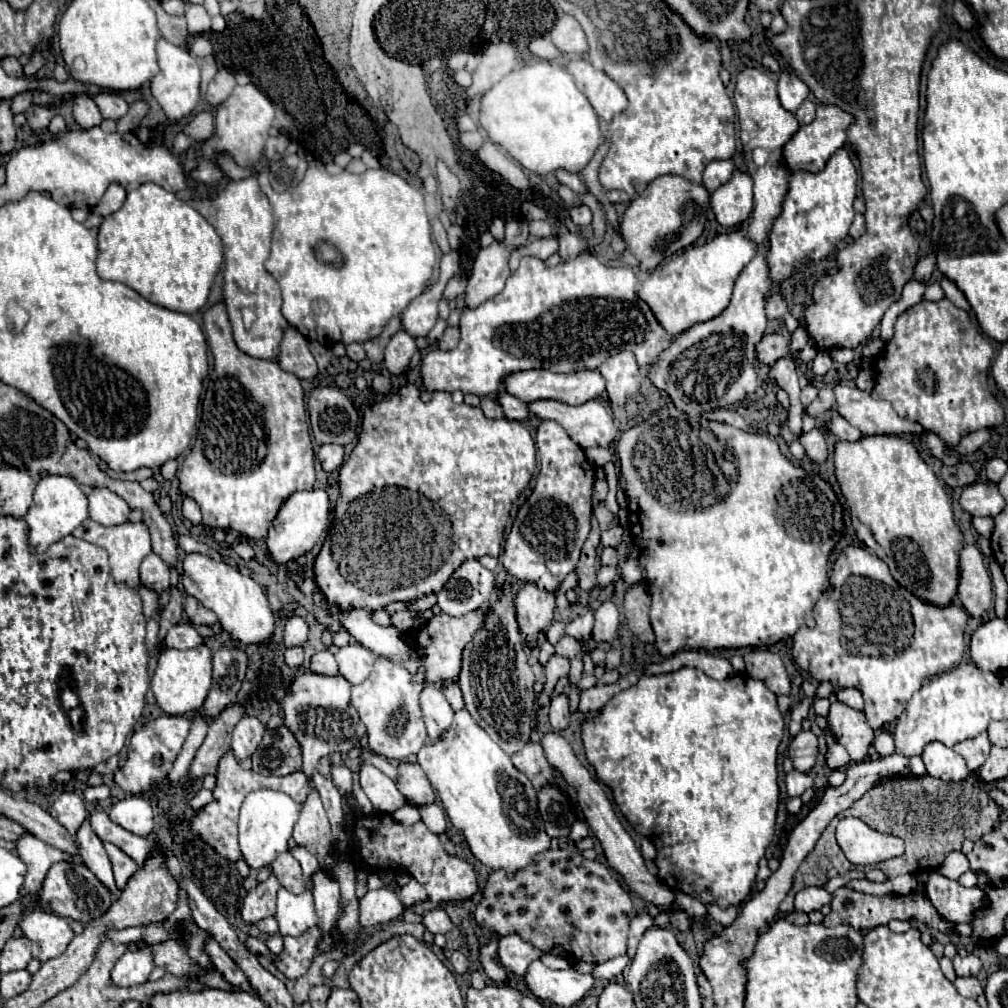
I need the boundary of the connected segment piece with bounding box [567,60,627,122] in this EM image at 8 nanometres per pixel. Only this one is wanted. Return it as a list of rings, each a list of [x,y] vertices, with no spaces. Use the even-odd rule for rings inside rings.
[[[571,60],[567,70],[573,74],[577,88],[587,96],[597,116],[609,122],[615,114],[627,108],[625,92],[601,70],[595,70],[587,60]]]

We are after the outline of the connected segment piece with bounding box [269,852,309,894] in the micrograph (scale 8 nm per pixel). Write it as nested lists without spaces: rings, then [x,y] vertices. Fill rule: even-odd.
[[[281,852],[279,858],[275,858],[275,862],[271,862],[269,870],[271,870],[271,874],[273,874],[275,878],[279,878],[281,886],[287,888],[287,890],[293,892],[293,894],[303,892],[303,886],[309,888],[307,880],[303,878],[301,866],[299,866],[299,862],[291,856],[291,852]]]

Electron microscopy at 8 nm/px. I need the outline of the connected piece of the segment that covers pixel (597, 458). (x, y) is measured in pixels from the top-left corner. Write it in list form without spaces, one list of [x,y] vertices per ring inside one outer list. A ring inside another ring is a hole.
[[[591,448],[591,450],[585,450],[587,458],[591,458],[591,462],[595,462],[595,466],[603,466],[605,462],[611,460],[611,452],[607,448]]]

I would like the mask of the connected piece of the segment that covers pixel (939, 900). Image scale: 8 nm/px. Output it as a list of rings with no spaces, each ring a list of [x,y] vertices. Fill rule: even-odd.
[[[939,870],[929,872],[925,892],[939,914],[955,924],[973,922],[979,912],[987,912],[991,908],[985,890],[979,886],[963,888],[957,880],[939,874]]]

